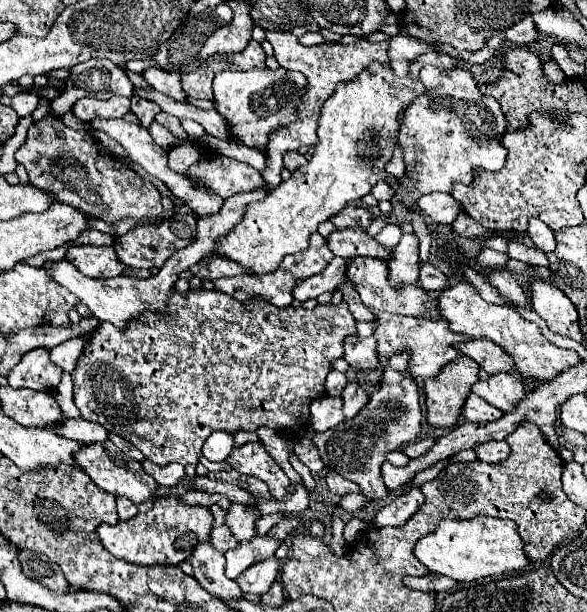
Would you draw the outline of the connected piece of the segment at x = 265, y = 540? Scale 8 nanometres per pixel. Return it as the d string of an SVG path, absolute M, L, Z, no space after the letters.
M254 537L252 541L238 543L234 551L226 551L226 577L236 579L250 565L272 557L282 541L272 537Z

